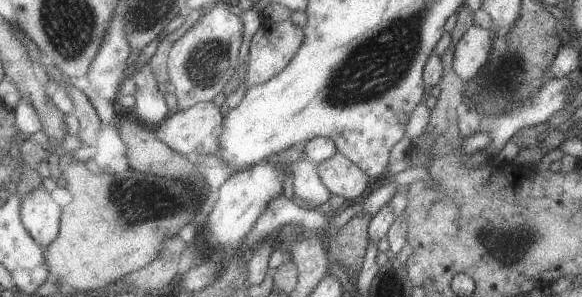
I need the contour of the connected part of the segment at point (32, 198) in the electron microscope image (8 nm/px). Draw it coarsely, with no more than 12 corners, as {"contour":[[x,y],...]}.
{"contour":[[42,185],[21,207],[23,224],[44,249],[61,230],[64,207]]}

